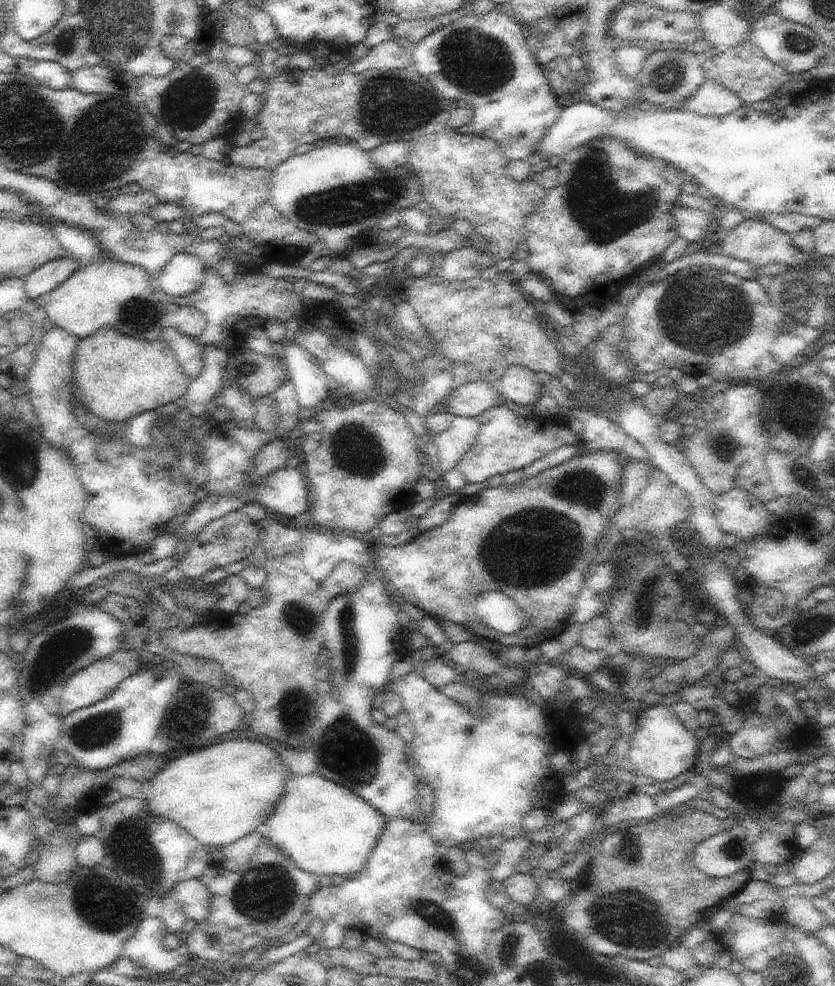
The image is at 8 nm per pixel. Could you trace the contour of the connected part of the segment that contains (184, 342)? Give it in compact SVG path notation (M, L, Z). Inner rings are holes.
M164 326L160 340L172 348L188 378L195 379L202 374L205 367L204 346L198 339L180 332L178 328Z

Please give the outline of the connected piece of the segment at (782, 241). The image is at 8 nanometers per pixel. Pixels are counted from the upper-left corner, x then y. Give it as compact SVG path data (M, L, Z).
M745 219L733 230L721 232L719 236L719 252L722 255L747 260L752 266L768 266L768 264L776 262L780 262L782 265L796 264L797 266L804 266L807 261L812 259L811 255L794 246L790 234L784 232L782 227L776 228L764 220Z

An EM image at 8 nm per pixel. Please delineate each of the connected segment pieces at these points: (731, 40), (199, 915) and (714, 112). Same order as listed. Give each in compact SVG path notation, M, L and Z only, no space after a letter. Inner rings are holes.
M722 4L698 12L698 24L706 32L704 38L710 40L708 46L714 46L718 53L742 44L751 34L750 23Z
M184 876L180 884L171 890L171 894L181 901L186 914L197 924L208 920L212 896L200 879Z
M706 79L683 108L699 115L724 118L738 110L742 104L735 92L720 82Z

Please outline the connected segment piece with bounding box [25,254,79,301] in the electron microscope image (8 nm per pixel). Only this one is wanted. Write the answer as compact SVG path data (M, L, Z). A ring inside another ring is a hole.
M67 254L64 258L54 259L32 271L25 279L26 294L33 301L56 290L78 270L76 259Z

